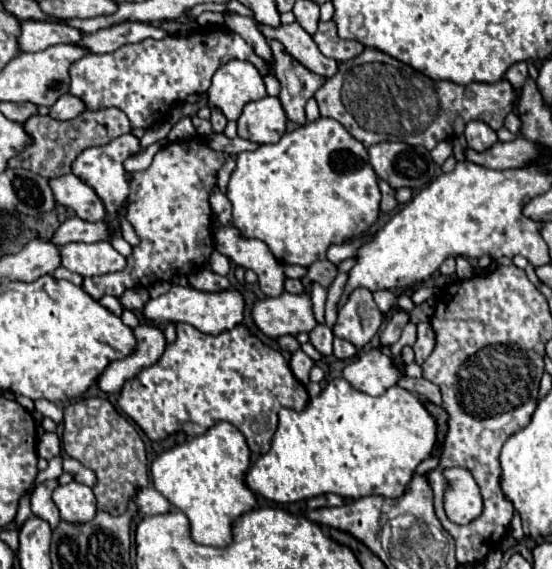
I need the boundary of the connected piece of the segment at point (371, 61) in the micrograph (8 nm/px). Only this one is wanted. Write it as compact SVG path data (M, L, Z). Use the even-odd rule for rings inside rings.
M367 47L359 57L343 61L335 77L327 79L325 85L315 93L315 101L319 103L321 117L331 117L339 121L351 137L361 141L365 147L371 147L381 141L403 141L411 145L423 145L425 149L433 149L441 139L453 139L463 133L465 125L473 119L481 119L489 123L495 131L503 127L503 119L513 111L515 91L509 81L497 83L469 83L457 85L453 81L433 81L413 67L397 61L395 57Z

